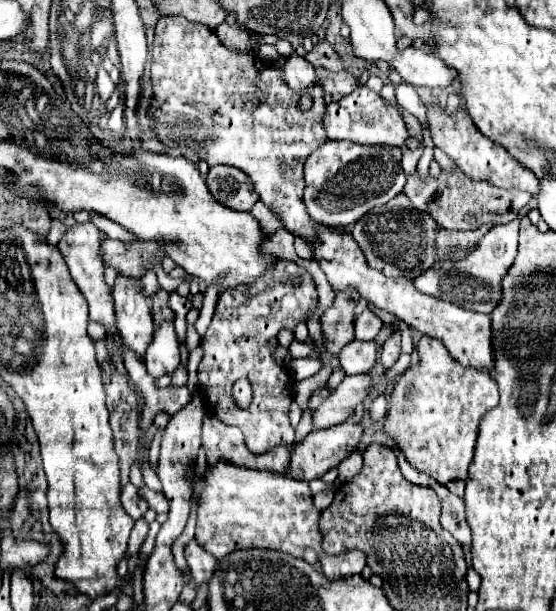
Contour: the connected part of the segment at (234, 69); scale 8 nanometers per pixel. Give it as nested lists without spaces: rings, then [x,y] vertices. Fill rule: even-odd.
[[[162,16],[154,28],[154,42],[160,42],[160,50],[174,50],[174,62],[164,56],[164,68],[160,66],[158,70],[148,106],[152,130],[168,154],[186,156],[194,162],[204,160],[210,166],[228,164],[240,168],[252,178],[260,200],[282,222],[282,228],[312,244],[312,258],[320,264],[336,292],[354,288],[360,298],[366,298],[374,308],[394,314],[406,322],[408,328],[436,336],[462,366],[494,368],[490,316],[426,296],[404,276],[386,278],[366,264],[362,250],[350,234],[310,220],[302,200],[302,166],[306,156],[326,142],[322,126],[322,114],[326,110],[324,90],[318,84],[310,90],[292,90],[282,80],[286,56],[268,62],[254,50],[228,50],[213,30],[203,24],[192,24],[184,16]],[[304,94],[314,94],[314,106],[308,112],[298,108],[298,100]]]

